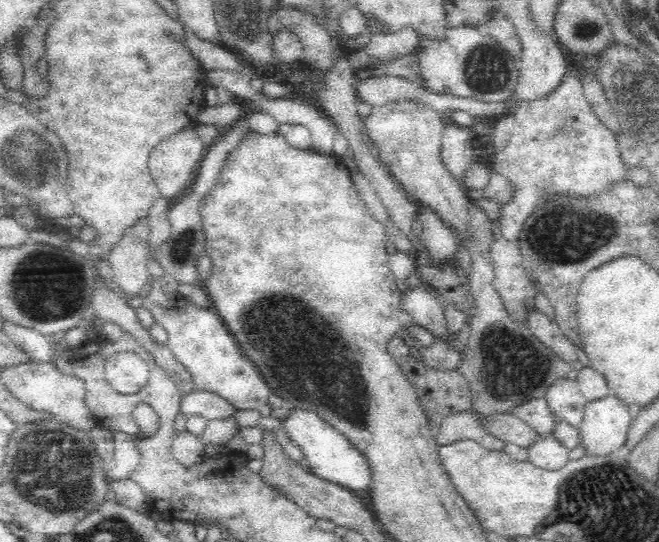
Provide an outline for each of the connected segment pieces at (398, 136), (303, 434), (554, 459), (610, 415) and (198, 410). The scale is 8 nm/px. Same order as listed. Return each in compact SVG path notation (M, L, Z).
M402 102L372 108L362 124L362 136L376 148L376 158L382 166L386 166L412 204L432 210L446 226L462 232L468 224L468 206L472 200L466 196L462 184L444 172L440 162L440 140L444 138L446 124L448 120L440 118L438 112L412 102Z
M286 408L286 416L280 418L280 426L284 436L302 452L300 464L314 476L322 478L324 482L330 482L334 486L340 486L350 492L364 492L370 486L370 470L364 458L358 454L356 448L350 446L350 442L340 436L330 424L326 424L318 414L300 410L300 408Z
M536 434L536 438L526 446L526 452L530 464L546 470L556 470L568 464L568 454L570 454L570 450L566 450L558 440L550 438L550 434L548 436Z
M612 394L604 400L590 402L584 410L584 418L578 428L578 446L584 448L584 452L586 452L584 456L586 458L608 458L616 452L620 452L628 442L632 420L634 420L634 414L630 410L626 410L616 398L612 398Z
M196 392L188 398L184 398L180 412L184 412L186 416L198 414L210 422L210 420L232 418L236 414L236 408L232 402L228 402L226 398L222 398L216 392Z

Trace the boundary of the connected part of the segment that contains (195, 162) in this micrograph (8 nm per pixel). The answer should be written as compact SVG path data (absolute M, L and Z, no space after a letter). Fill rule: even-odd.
M180 132L154 150L150 156L150 172L166 200L180 200L182 190L200 172L206 150L202 148L198 132Z

